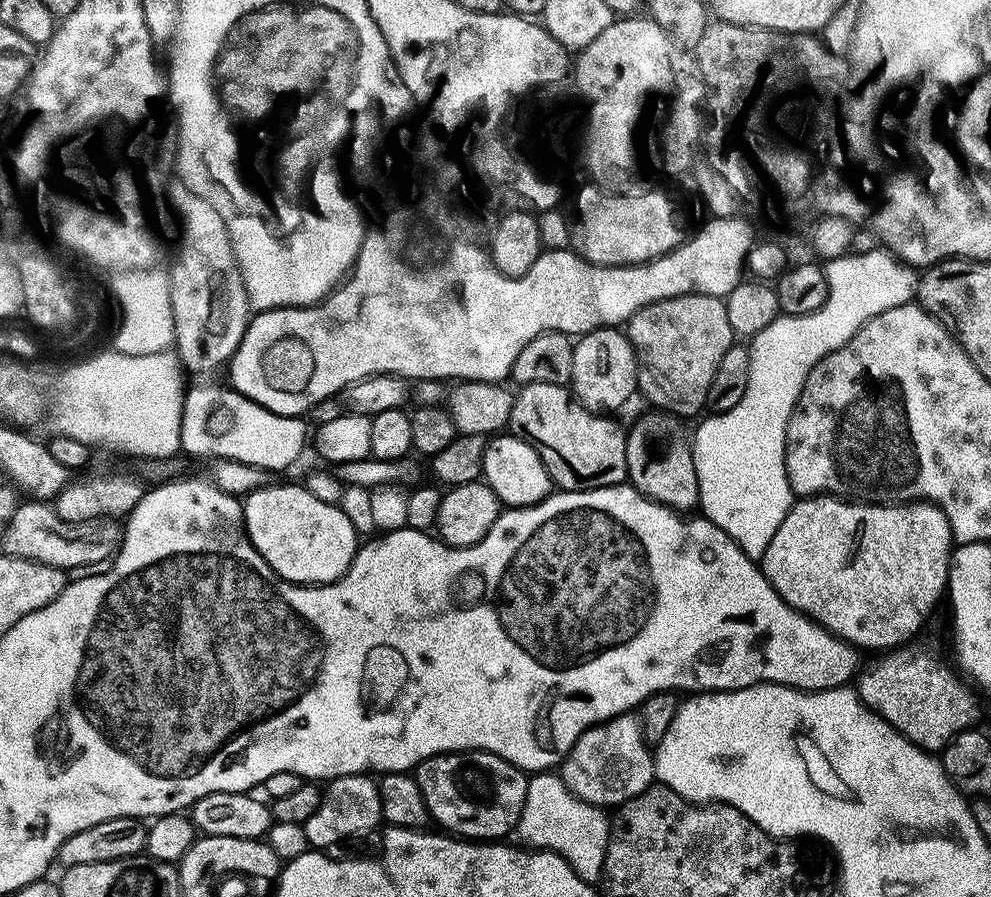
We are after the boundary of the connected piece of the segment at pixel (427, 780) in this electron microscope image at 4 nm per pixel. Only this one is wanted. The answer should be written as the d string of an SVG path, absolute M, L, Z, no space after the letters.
M479 750L440 752L437 756L426 758L416 765L414 779L428 807L429 817L444 827L441 829L473 842L496 842L515 829L520 821L528 785L528 776L523 768L515 768L509 760L498 754Z

